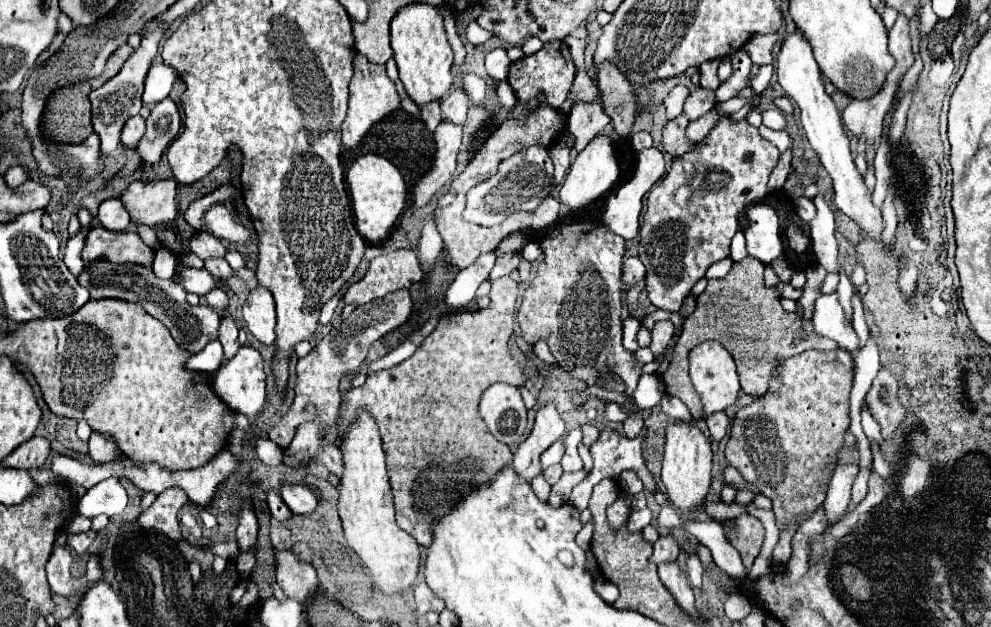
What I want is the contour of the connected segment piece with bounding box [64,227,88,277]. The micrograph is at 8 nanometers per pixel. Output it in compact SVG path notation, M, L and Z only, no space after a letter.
M80 229L72 239L68 239L68 245L66 245L66 255L64 255L64 265L72 271L74 277L78 277L84 269L84 263L82 263L82 257L80 257L80 251L82 251L82 245L84 245L84 239L86 239L86 233L88 229Z

